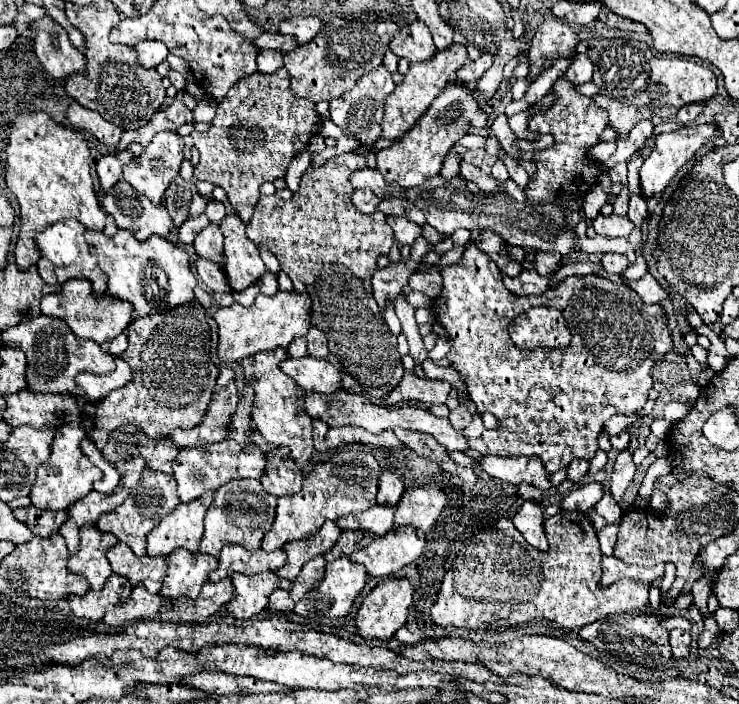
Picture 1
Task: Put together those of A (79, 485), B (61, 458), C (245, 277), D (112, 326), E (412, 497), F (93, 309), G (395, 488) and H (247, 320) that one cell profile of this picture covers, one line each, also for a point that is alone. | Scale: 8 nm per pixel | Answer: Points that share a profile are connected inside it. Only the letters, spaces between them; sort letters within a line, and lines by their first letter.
A B
C
D F
E
G
H

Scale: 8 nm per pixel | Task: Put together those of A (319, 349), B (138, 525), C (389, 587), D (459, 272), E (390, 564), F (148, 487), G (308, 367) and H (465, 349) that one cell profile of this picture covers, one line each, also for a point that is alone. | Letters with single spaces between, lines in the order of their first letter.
A
B F
C
D H
E
G

